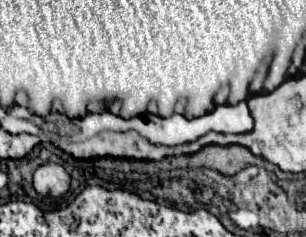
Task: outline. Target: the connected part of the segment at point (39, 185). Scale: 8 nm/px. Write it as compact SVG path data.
M44 164L34 172L34 188L42 196L60 198L70 188L70 176L60 164Z

